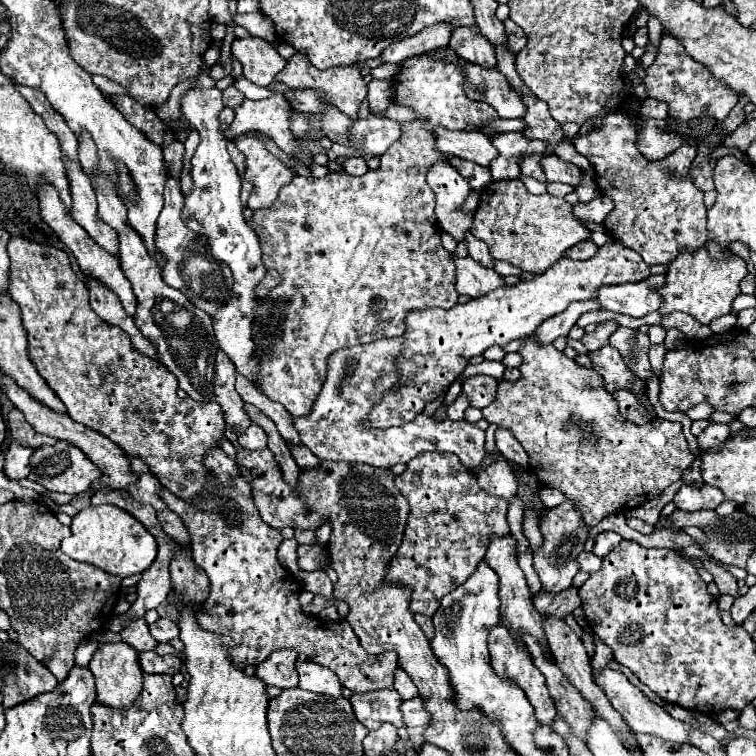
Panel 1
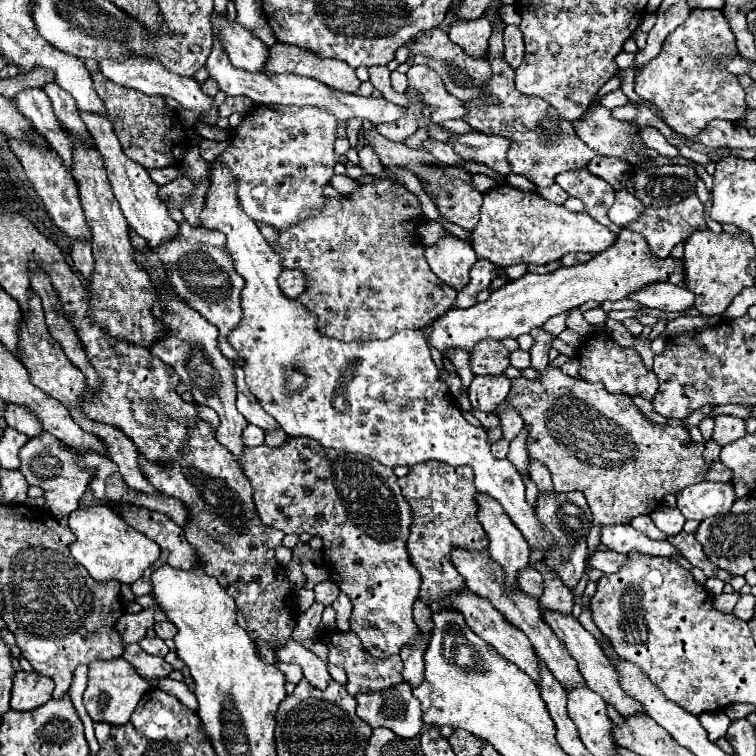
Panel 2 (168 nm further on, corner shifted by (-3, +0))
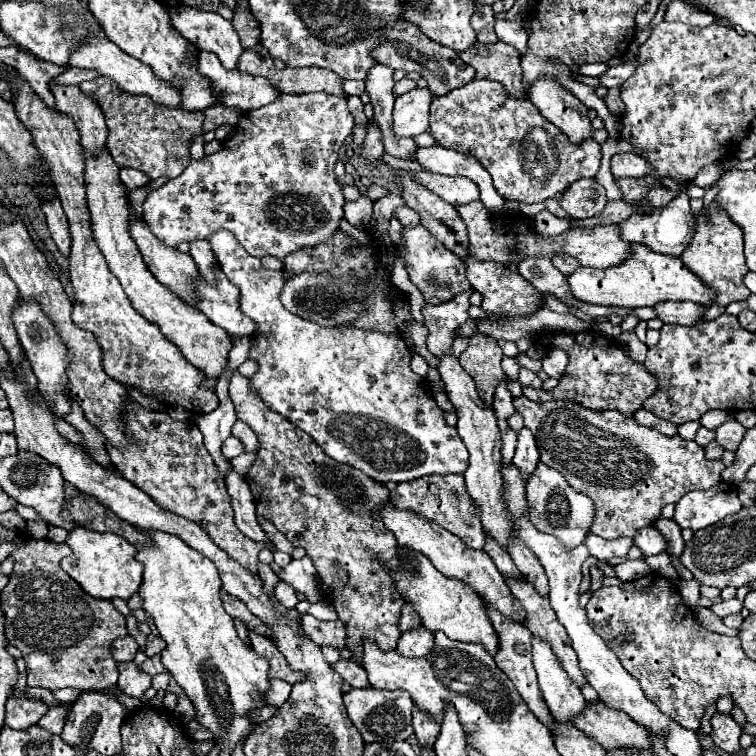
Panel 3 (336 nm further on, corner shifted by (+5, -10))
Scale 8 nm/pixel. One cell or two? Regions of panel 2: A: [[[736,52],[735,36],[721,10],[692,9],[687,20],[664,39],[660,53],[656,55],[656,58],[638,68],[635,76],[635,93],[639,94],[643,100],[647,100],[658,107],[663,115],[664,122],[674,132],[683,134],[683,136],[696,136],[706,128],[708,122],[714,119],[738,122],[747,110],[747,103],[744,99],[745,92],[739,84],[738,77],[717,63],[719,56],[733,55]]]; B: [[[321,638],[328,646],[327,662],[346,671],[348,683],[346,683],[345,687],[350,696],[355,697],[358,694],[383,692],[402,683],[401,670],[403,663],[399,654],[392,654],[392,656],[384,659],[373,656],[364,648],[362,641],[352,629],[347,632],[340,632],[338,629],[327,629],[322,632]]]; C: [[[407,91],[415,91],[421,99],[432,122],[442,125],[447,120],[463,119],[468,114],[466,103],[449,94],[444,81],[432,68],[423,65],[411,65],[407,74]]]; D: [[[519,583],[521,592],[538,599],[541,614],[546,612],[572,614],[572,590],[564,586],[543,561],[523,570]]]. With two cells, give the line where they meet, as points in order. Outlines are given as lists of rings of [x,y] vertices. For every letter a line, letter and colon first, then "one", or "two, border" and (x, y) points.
A: one
B: one
C: one
D: two, border (534, 566), (543, 581), (543, 590), (538, 599)

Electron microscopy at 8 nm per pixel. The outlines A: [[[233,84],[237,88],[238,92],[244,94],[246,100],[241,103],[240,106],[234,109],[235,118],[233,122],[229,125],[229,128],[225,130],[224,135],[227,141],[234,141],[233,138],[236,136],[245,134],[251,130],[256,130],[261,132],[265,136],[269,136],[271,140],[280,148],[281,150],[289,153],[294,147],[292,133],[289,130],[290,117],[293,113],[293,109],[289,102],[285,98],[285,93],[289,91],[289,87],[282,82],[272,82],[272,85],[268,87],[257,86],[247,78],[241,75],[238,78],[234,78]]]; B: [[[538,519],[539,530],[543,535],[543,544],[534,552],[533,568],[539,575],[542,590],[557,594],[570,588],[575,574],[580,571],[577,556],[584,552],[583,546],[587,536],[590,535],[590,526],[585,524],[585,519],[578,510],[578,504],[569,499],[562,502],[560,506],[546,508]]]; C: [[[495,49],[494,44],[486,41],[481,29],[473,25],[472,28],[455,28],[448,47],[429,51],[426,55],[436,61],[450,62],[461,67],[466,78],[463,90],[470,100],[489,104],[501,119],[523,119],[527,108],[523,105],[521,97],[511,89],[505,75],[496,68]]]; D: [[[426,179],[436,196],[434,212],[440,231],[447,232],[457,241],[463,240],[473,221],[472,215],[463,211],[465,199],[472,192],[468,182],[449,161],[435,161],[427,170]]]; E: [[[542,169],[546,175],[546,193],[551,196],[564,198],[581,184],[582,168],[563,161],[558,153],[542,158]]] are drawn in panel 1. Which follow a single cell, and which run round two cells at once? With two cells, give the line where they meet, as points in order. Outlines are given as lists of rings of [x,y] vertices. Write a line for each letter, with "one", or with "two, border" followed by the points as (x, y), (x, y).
A: two, border (267, 87), (273, 92), (267, 97), (262, 99), (246, 99)
B: one
C: two, border (447, 47), (450, 47), (466, 61), (477, 63), (485, 68), (495, 67)
D: one
E: two, border (546, 183), (562, 182), (574, 188)

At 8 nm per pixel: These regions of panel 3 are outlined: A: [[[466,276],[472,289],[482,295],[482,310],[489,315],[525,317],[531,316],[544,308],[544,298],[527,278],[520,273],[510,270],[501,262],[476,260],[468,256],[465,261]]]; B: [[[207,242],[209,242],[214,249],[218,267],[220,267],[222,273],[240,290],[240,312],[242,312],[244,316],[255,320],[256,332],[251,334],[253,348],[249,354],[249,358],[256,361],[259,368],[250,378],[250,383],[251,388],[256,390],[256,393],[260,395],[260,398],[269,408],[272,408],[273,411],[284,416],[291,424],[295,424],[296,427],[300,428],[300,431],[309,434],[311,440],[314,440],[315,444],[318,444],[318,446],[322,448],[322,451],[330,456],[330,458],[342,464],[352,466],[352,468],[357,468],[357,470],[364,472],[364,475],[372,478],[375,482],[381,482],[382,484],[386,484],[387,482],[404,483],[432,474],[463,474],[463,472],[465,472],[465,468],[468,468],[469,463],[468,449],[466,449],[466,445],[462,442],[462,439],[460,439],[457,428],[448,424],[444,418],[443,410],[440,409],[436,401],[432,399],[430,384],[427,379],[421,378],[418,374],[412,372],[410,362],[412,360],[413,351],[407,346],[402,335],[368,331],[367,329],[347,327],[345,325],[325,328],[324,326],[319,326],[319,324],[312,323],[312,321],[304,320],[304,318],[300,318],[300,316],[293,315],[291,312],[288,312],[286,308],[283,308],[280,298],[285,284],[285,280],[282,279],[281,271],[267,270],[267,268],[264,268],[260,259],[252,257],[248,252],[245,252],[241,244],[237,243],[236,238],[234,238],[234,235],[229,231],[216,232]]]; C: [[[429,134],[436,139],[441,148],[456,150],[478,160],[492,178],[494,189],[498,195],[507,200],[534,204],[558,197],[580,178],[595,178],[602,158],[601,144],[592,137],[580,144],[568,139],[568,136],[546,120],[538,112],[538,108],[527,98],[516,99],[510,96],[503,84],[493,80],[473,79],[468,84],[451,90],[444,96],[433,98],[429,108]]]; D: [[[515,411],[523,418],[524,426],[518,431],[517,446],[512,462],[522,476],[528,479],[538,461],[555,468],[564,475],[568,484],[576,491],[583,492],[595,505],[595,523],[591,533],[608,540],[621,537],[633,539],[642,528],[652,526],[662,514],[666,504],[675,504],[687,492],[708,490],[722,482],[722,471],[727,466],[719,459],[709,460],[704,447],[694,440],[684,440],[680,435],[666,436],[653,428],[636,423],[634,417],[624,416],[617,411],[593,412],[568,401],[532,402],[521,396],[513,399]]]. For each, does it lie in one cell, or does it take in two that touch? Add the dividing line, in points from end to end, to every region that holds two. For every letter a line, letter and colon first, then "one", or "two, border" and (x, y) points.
A: one
B: one
C: one
D: two, border (524, 427), (527, 427), (534, 436), (540, 460)

